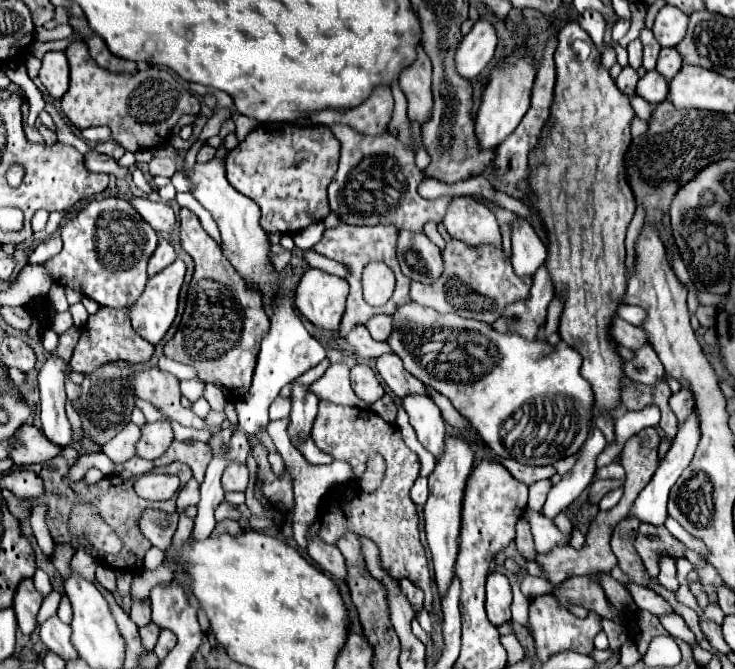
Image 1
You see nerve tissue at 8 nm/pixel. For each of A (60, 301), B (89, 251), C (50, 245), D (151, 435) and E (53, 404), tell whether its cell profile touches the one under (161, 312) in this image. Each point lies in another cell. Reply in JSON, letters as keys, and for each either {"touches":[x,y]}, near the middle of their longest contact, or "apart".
{"A":"apart","B":{"touches":[140,293]},"C":"apart","D":"apart","E":"apart"}

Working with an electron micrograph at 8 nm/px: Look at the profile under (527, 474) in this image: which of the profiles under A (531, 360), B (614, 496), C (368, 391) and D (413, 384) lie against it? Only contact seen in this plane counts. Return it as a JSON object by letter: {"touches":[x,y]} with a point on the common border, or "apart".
{"A":{"touches":[523,463]},"B":"apart","C":"apart","D":"apart"}

